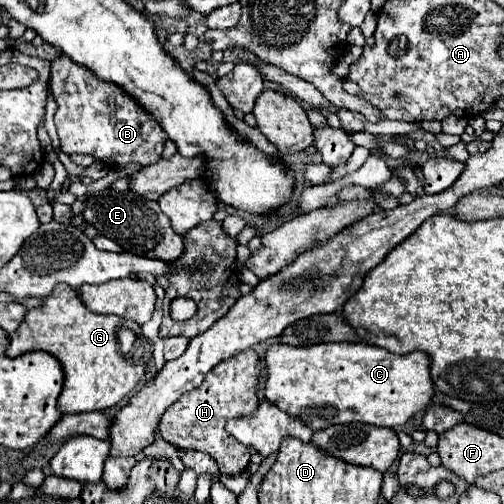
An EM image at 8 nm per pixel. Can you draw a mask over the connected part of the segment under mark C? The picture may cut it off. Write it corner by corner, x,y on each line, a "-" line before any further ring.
276,343
266,349
264,361
268,371
264,399
290,417
300,419
312,431
320,431
336,423
370,423
376,427
398,427
404,425
414,413
426,409
434,395
434,383
430,379
430,359
420,351
394,355
382,347
366,343
320,343
310,347

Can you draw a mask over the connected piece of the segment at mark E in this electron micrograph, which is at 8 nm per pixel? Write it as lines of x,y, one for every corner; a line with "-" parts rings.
104,189
100,193
94,193
86,201
86,211
84,211
84,221
92,223
100,235
116,241
122,245
126,251
144,255
150,259
164,259
164,261
176,261
182,255
184,241
170,229
168,217
160,211
156,201
138,197
134,193
116,193
112,189

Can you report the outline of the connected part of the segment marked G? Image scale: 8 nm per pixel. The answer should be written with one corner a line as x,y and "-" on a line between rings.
56,285
46,303
30,309
22,325
10,335
8,357
20,357
28,351
46,351
62,363
64,387
58,397
62,415
106,411
118,405
146,375
152,349
138,323
116,317
96,315
80,301
78,291

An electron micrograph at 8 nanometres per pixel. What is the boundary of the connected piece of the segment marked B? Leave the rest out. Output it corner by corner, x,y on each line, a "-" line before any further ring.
64,55
52,61
52,97
58,103
54,121
64,153
92,155
98,161
116,167
124,167
128,163
146,167
162,159
162,149
168,137
158,123
120,87
94,79
88,69
72,63

